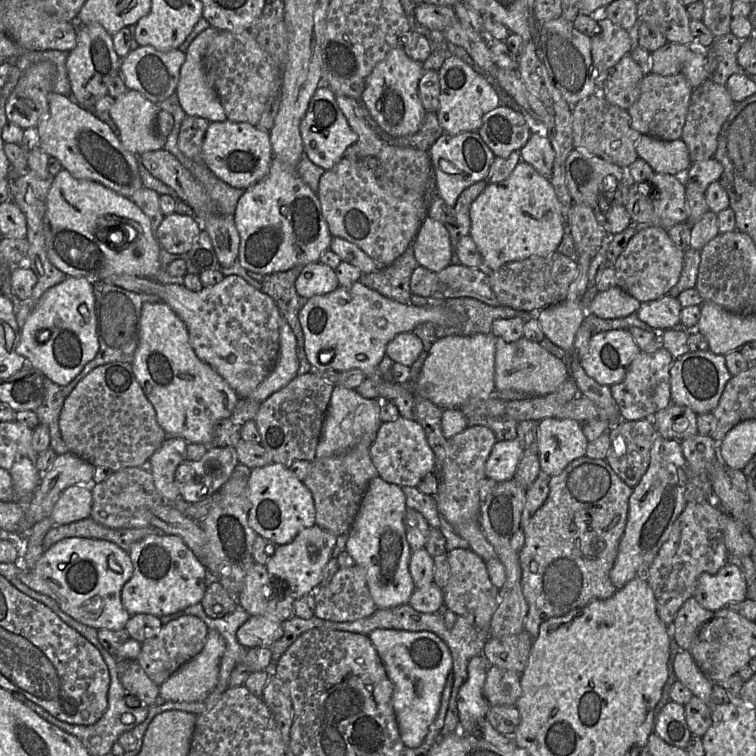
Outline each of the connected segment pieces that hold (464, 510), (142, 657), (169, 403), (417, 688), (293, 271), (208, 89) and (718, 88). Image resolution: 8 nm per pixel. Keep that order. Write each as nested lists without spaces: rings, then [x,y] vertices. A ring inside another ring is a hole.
[[[468,426],[462,432],[446,439],[445,459],[435,494],[438,512],[485,562],[498,557],[480,526],[482,502],[479,499],[478,483],[486,477],[485,463],[496,441],[493,431],[485,426]]]
[[[194,615],[180,616],[162,625],[154,637],[142,642],[141,651],[136,661],[148,677],[160,686],[183,664],[201,652],[206,644],[208,633],[208,626],[199,617]]]
[[[146,302],[139,321],[139,343],[132,362],[133,372],[153,405],[157,421],[168,436],[181,437],[188,443],[212,445],[216,425],[229,417],[240,397],[227,381],[208,363],[202,361],[190,344],[183,320],[165,302]]]
[[[376,629],[368,637],[393,684],[392,702],[401,740],[405,747],[418,747],[438,713],[447,676],[453,666],[451,652],[441,638],[429,631]]]
[[[296,266],[286,271],[265,275],[261,288],[263,293],[274,300],[296,337],[299,361],[297,376],[313,371],[304,348],[304,333],[299,320],[299,312],[306,299],[301,297],[295,288],[295,281],[303,268],[304,266]]]
[[[209,27],[208,29],[201,32],[188,46],[185,52],[185,61],[180,68],[180,75],[178,84],[176,87],[176,94],[178,96],[180,105],[185,113],[189,116],[198,116],[207,119],[209,122],[216,122],[216,121],[225,121],[227,116],[225,114],[224,108],[219,100],[219,97],[213,88],[210,79],[206,73],[205,66],[204,66],[204,53],[205,50],[210,43],[210,41],[218,34],[219,31],[225,30],[217,30],[216,28]]]
[[[706,80],[692,92],[681,139],[688,147],[692,163],[714,158],[723,124],[731,114],[735,102],[726,85]]]

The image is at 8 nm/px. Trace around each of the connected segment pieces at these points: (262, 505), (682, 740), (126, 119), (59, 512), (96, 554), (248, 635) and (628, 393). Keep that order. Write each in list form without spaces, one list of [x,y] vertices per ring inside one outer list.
[[[273,462],[252,469],[247,496],[250,501],[248,520],[251,528],[278,545],[290,543],[299,531],[315,524],[316,511],[312,493],[303,481],[281,463]]]
[[[669,701],[658,713],[654,732],[667,744],[684,749],[691,737],[684,706]]]
[[[127,90],[115,98],[109,115],[119,129],[119,139],[126,150],[140,156],[164,147],[167,137],[155,131],[159,111],[158,104],[135,90]]]
[[[90,485],[66,488],[55,503],[50,518],[56,525],[67,525],[90,517],[92,491]]]
[[[73,537],[45,550],[33,569],[24,570],[24,583],[54,599],[63,612],[82,624],[97,630],[120,630],[131,616],[122,604],[121,592],[133,571],[129,553],[115,543]]]
[[[254,615],[238,629],[238,642],[246,647],[268,647],[283,635],[282,622],[271,620],[266,616]]]
[[[663,347],[652,353],[640,352],[634,358],[627,368],[624,379],[620,383],[610,386],[622,420],[652,419],[654,414],[671,404],[670,368],[673,361],[674,358]]]

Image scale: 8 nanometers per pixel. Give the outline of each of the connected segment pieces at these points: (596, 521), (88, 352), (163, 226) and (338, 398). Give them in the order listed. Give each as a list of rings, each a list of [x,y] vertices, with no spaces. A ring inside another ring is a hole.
[[[586,455],[573,460],[559,475],[549,477],[548,484],[549,495],[544,504],[530,516],[524,528],[524,544],[519,553],[521,588],[528,604],[528,613],[524,621],[524,629],[531,635],[533,640],[539,635],[539,628],[543,622],[551,618],[564,616],[575,609],[584,607],[593,600],[608,599],[618,590],[610,580],[610,571],[615,563],[619,542],[626,527],[629,498],[633,492],[633,488],[621,480],[606,460],[592,459]]]
[[[67,276],[61,283],[49,288],[43,293],[32,312],[27,317],[23,327],[20,330],[20,341],[17,346],[17,353],[24,356],[37,372],[60,385],[61,387],[68,385],[84,368],[84,366],[93,360],[99,351],[99,340],[97,336],[97,317],[95,310],[95,295],[93,291],[93,283],[85,277]]]
[[[175,211],[164,216],[156,230],[156,238],[166,251],[184,254],[192,248],[201,231],[201,223],[197,218]]]
[[[335,385],[316,447],[316,458],[344,453],[360,442],[372,444],[382,424],[381,402],[380,398],[364,398],[355,389]]]

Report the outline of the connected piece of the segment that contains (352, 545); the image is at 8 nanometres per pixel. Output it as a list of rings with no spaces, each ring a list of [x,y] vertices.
[[[376,476],[369,481],[357,516],[348,532],[346,551],[364,571],[368,588],[378,609],[408,604],[416,588],[409,572],[412,549],[404,526],[406,508],[406,497],[402,488]]]

